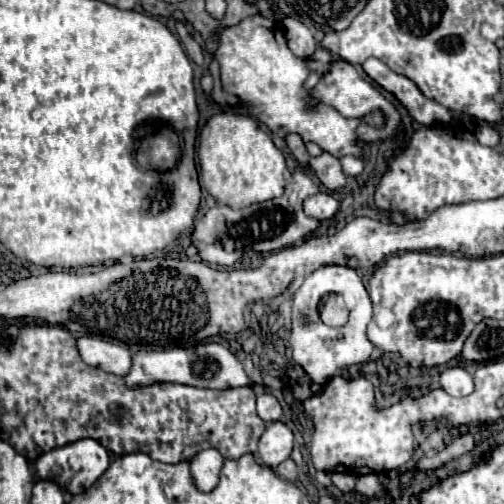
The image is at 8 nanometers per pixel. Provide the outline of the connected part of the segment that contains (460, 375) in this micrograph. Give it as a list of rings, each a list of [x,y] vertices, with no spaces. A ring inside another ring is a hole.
[[[449,368],[439,378],[441,388],[451,396],[467,396],[475,390],[473,378],[463,368]]]

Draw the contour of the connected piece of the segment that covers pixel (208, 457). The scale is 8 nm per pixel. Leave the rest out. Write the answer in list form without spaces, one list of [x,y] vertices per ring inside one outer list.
[[[215,448],[203,450],[191,460],[191,474],[193,474],[193,480],[195,480],[199,490],[209,492],[217,486],[219,470],[223,466],[223,460],[225,458]]]

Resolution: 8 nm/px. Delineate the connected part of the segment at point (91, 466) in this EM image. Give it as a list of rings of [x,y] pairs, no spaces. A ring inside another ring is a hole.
[[[83,438],[79,442],[49,450],[47,454],[41,454],[35,460],[33,468],[35,468],[35,476],[39,480],[53,480],[61,486],[61,490],[75,496],[75,494],[81,494],[85,488],[89,488],[109,468],[109,454],[99,442],[95,442],[91,438]]]

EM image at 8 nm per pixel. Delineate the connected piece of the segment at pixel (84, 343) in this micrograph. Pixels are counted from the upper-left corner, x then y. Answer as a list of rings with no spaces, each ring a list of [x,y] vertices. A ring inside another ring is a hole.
[[[83,336],[77,340],[77,346],[79,346],[79,354],[81,354],[83,362],[89,366],[97,366],[97,368],[117,374],[117,376],[127,376],[131,370],[133,354],[129,348],[125,348],[121,344]]]

